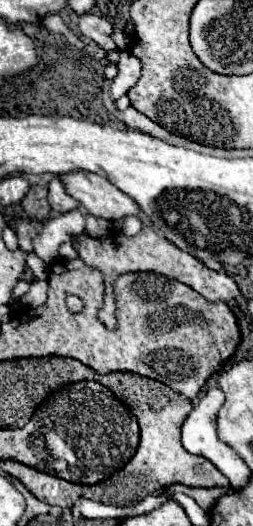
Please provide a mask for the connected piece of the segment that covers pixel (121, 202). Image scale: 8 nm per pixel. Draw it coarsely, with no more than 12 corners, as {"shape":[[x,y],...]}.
{"shape":[[59,174],[67,194],[115,222],[141,212],[103,176]]}

